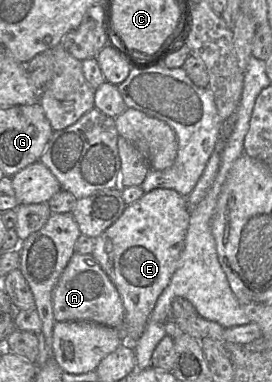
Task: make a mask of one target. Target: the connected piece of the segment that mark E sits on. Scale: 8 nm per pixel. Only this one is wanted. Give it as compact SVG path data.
M157 188L144 193L141 198L129 204L121 216L100 236L95 238L92 255L108 275L119 292L124 306L124 322L144 332L157 299L168 286L177 268L190 221L187 196L172 189Z

